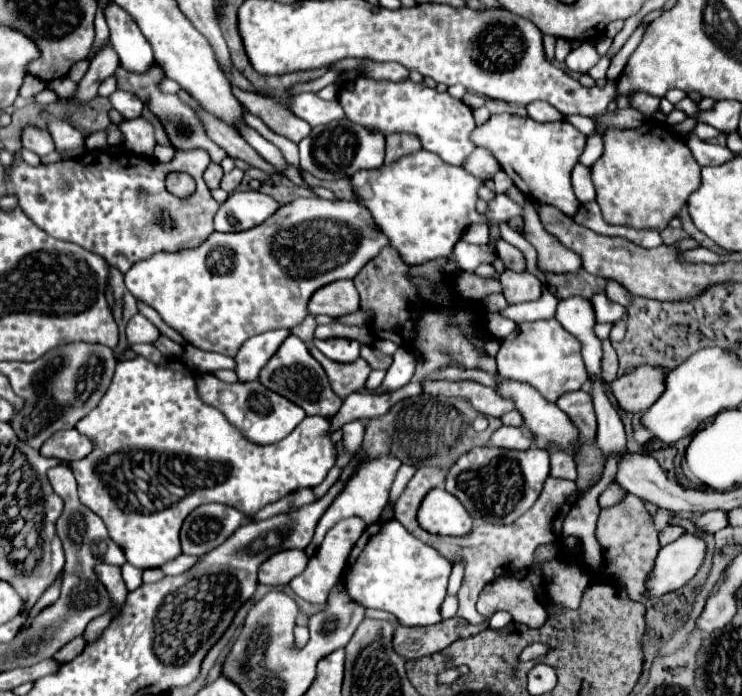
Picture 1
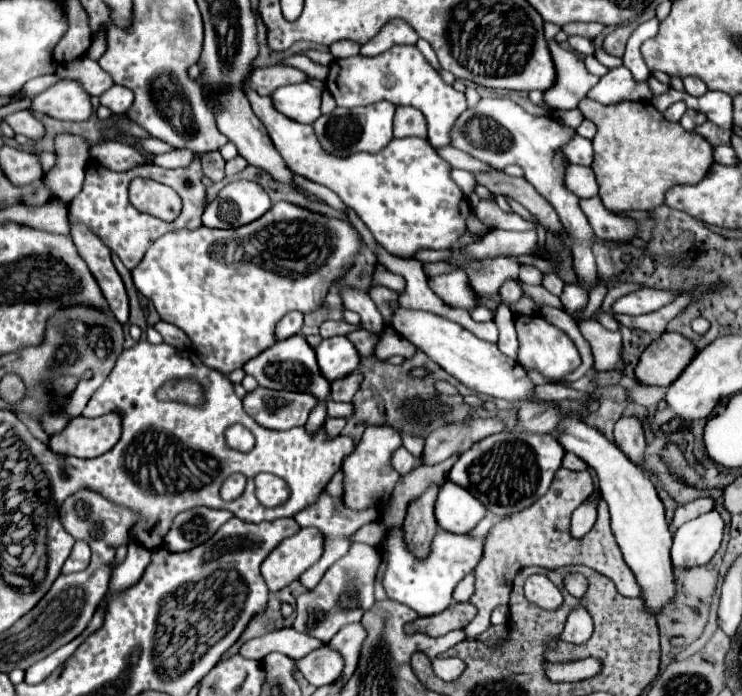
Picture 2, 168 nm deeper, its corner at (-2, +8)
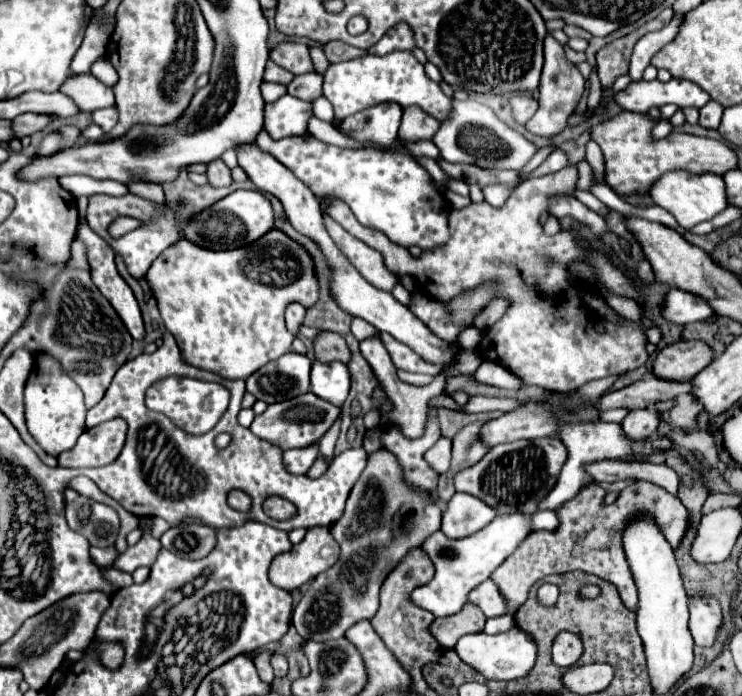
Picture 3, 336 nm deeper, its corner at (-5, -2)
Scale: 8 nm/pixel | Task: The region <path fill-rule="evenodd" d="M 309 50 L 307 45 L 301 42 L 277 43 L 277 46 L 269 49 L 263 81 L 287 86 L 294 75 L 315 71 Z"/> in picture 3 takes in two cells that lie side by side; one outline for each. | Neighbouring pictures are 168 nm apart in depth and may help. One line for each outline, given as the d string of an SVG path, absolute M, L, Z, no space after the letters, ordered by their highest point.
M284 41L269 49L268 59L289 70L293 75L305 74L316 70L309 56L309 50L305 43Z
M268 59L263 74L264 82L272 82L287 86L287 84L289 84L293 78L294 75L289 72L289 70L281 68L281 66L278 66L275 64L275 62L272 62L271 59Z

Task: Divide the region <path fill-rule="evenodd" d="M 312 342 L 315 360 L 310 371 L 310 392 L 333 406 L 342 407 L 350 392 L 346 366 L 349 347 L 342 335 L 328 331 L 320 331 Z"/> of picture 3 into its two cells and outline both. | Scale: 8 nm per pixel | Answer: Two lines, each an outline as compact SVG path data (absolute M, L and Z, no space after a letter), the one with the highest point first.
M320 331L312 339L315 360L323 364L330 364L333 361L347 363L350 359L349 347L342 335L337 333Z
M314 360L310 371L310 392L333 406L342 407L350 392L350 375L346 363L323 364Z

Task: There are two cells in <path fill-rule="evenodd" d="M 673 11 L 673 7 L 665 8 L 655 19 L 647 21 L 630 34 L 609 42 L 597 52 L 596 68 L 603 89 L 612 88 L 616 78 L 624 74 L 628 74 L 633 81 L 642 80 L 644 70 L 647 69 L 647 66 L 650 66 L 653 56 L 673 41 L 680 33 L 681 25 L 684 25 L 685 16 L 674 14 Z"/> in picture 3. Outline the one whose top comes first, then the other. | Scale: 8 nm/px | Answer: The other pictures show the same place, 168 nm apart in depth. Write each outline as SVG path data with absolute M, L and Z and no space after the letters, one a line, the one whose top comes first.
M673 7L665 8L655 19L647 21L647 23L642 24L640 28L638 27L630 34L609 42L597 52L596 68L603 89L612 88L617 77L628 74L630 58L636 42L643 35L667 26L670 19L673 18L673 11Z
M674 14L669 24L657 31L651 31L636 42L630 58L628 75L633 81L642 80L644 70L650 66L653 56L663 47L669 44L680 33L681 25L684 25L684 17Z

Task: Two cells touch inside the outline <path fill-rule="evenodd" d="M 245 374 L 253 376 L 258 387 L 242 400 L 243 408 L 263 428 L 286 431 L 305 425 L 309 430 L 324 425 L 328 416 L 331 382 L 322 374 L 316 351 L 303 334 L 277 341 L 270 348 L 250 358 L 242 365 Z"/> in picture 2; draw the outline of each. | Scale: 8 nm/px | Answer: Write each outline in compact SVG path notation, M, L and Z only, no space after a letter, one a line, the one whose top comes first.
M296 334L286 338L286 340L277 341L270 348L250 358L242 365L245 374L253 376L259 386L271 390L292 391L299 393L307 393L314 396L316 405L309 412L309 419L305 426L309 430L318 429L319 425L324 425L324 421L328 416L328 403L331 394L331 382L326 380L322 374L318 359L316 359L316 351L310 347L308 341L303 334Z
M258 385L244 396L242 404L246 414L259 426L286 431L305 425L316 399L307 393L271 390Z

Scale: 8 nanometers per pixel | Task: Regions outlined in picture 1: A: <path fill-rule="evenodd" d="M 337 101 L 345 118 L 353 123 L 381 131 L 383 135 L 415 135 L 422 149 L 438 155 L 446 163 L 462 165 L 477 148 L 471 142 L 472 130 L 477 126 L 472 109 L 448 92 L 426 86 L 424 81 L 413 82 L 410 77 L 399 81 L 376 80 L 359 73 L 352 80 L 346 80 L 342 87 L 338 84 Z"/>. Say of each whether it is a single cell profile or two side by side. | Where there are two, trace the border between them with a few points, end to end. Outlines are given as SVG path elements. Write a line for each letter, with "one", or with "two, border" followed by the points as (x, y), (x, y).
A: one

